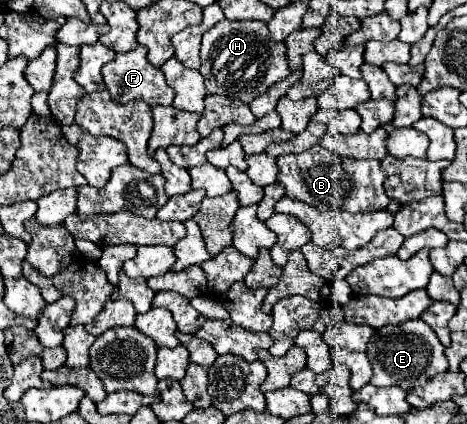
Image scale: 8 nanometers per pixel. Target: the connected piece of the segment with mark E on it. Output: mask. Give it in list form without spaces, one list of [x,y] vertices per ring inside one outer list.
[[[420,318],[406,320],[404,324],[396,324],[396,326],[388,324],[376,330],[368,342],[366,354],[374,368],[374,376],[370,380],[372,386],[400,386],[404,392],[410,392],[418,386],[424,386],[428,378],[448,372],[444,346],[440,344],[432,328],[424,324]]]

